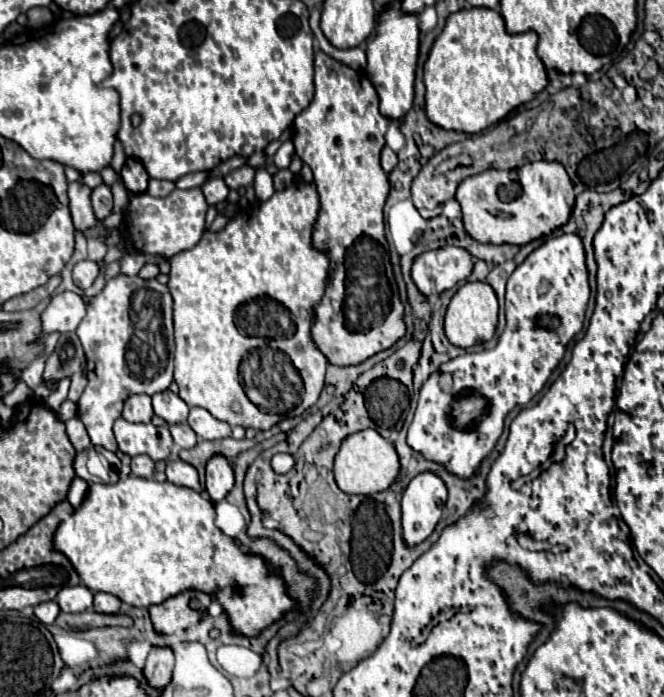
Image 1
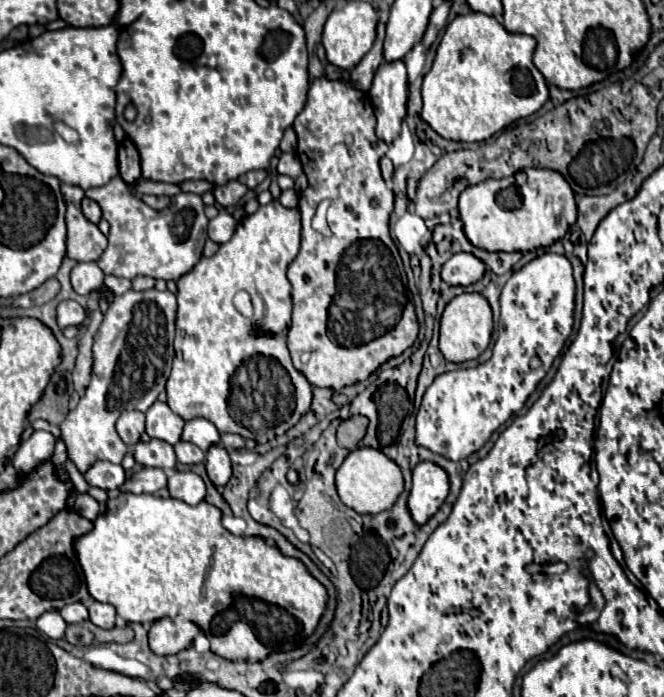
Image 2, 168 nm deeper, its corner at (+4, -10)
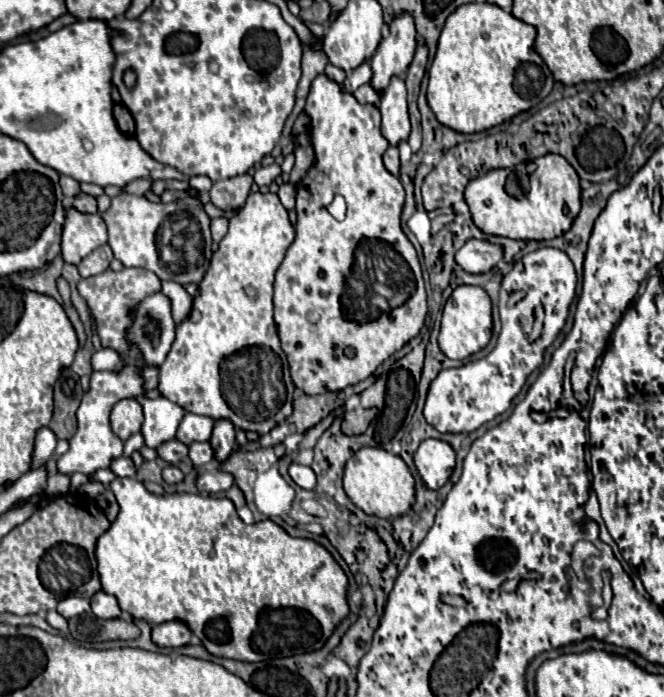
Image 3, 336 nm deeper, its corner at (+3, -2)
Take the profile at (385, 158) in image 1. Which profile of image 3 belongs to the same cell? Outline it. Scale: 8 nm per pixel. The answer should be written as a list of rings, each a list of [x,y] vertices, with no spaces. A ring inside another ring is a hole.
[[[390,146],[386,152],[384,152],[384,166],[390,174],[398,176],[400,172],[400,156],[398,156],[398,148],[396,146]]]

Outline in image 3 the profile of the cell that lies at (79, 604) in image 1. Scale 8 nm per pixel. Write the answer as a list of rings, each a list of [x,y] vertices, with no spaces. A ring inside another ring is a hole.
[[[68,596],[64,600],[60,600],[58,604],[58,612],[68,620],[72,616],[80,616],[84,612],[90,610],[90,602],[86,598],[78,598],[78,596]]]

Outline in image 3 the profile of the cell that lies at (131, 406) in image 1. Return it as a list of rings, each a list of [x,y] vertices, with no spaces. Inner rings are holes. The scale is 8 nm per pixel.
[[[124,398],[124,400],[118,400],[114,406],[112,406],[112,414],[110,414],[110,428],[112,432],[122,440],[126,442],[132,434],[140,432],[140,426],[142,426],[142,406],[132,400],[132,398]]]

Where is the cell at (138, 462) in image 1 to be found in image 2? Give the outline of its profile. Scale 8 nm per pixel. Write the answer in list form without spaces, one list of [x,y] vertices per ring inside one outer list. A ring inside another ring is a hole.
[[[141,468],[131,478],[127,478],[119,488],[111,490],[109,497],[116,498],[123,492],[135,492],[135,494],[149,492],[149,494],[153,494],[159,488],[165,488],[165,486],[167,486],[167,476],[165,476],[163,470],[159,470],[159,468]]]

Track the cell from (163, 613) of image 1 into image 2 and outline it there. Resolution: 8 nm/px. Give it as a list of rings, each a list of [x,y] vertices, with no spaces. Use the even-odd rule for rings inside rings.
[[[165,616],[151,624],[149,628],[149,646],[159,656],[177,654],[183,648],[189,648],[201,628],[187,620],[185,616]]]

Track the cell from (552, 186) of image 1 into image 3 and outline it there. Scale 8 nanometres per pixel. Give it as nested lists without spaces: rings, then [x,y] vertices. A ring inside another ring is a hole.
[[[546,154],[546,156],[536,158],[534,162],[536,162],[536,170],[530,174],[530,178],[526,170],[500,168],[468,182],[466,192],[464,192],[466,204],[470,206],[474,224],[484,234],[508,236],[514,240],[552,240],[556,236],[562,236],[572,226],[574,218],[580,212],[580,178],[576,170],[560,154]]]

